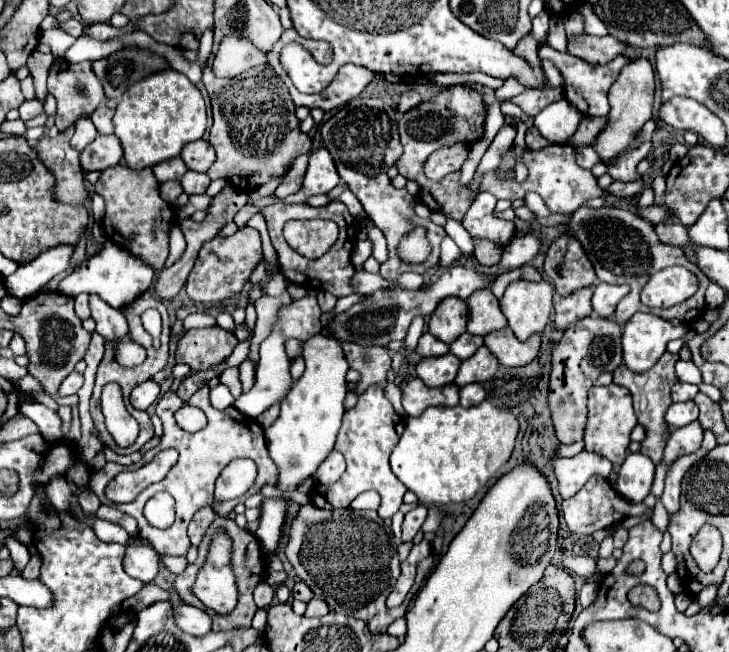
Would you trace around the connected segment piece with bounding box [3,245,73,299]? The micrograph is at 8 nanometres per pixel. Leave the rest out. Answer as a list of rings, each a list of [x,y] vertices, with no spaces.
[[[57,245],[45,253],[41,253],[31,263],[19,265],[19,269],[13,275],[3,277],[3,285],[7,285],[7,293],[25,299],[29,295],[35,295],[47,285],[55,275],[63,273],[69,267],[73,247],[71,245]]]

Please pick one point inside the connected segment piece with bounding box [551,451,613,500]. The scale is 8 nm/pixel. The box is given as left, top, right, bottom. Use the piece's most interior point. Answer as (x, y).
(571, 474)

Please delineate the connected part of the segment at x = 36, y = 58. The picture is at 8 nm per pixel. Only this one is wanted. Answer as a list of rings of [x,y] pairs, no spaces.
[[[35,51],[29,59],[27,59],[27,69],[35,81],[35,97],[45,103],[47,99],[47,73],[49,73],[49,67],[53,63],[53,55],[43,55],[39,51]]]

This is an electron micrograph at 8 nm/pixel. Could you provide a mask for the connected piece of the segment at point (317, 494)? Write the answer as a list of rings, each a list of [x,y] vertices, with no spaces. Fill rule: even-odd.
[[[369,385],[361,395],[353,409],[345,411],[343,427],[337,437],[335,449],[339,449],[347,461],[347,471],[341,475],[339,481],[333,485],[327,485],[327,491],[313,491],[311,501],[319,507],[349,507],[349,503],[363,491],[377,491],[381,495],[381,507],[379,515],[383,519],[389,519],[393,513],[399,511],[403,503],[403,495],[407,487],[393,475],[389,467],[389,455],[393,447],[399,443],[403,433],[403,417],[395,413],[393,405],[387,401],[385,391],[381,385]]]

